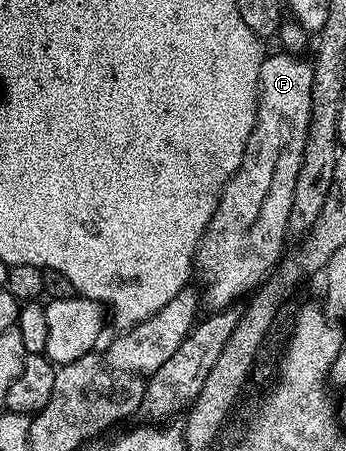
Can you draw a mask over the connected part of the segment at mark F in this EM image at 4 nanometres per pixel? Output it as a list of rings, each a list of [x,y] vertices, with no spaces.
[[[277,52],[267,53],[260,64],[258,81],[258,111],[256,124],[246,141],[246,151],[240,168],[226,181],[222,193],[218,195],[218,207],[204,236],[198,242],[193,265],[202,269],[202,282],[206,285],[204,302],[217,312],[235,305],[241,294],[247,295],[266,281],[277,267],[287,249],[286,225],[288,211],[292,209],[292,188],[296,188],[296,176],[300,172],[300,160],[304,160],[304,148],[308,140],[308,128],[312,120],[312,76],[313,65],[305,57]]]

